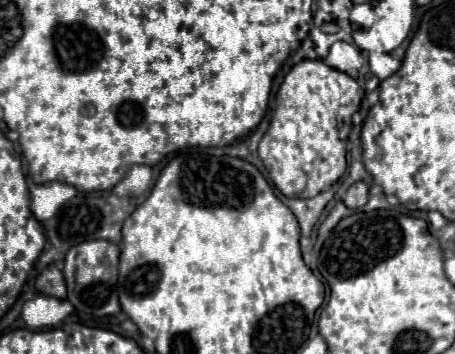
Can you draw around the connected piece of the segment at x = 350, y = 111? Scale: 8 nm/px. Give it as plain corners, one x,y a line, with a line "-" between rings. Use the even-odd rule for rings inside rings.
304,59
290,69
276,93
276,111
272,115
270,127
258,145
258,155
264,167
268,169
272,183
278,187
282,195
310,199
342,177
342,173
346,171
348,133
352,129
350,117
358,111
362,97
364,89
350,75
344,75
342,71
328,67
320,59

